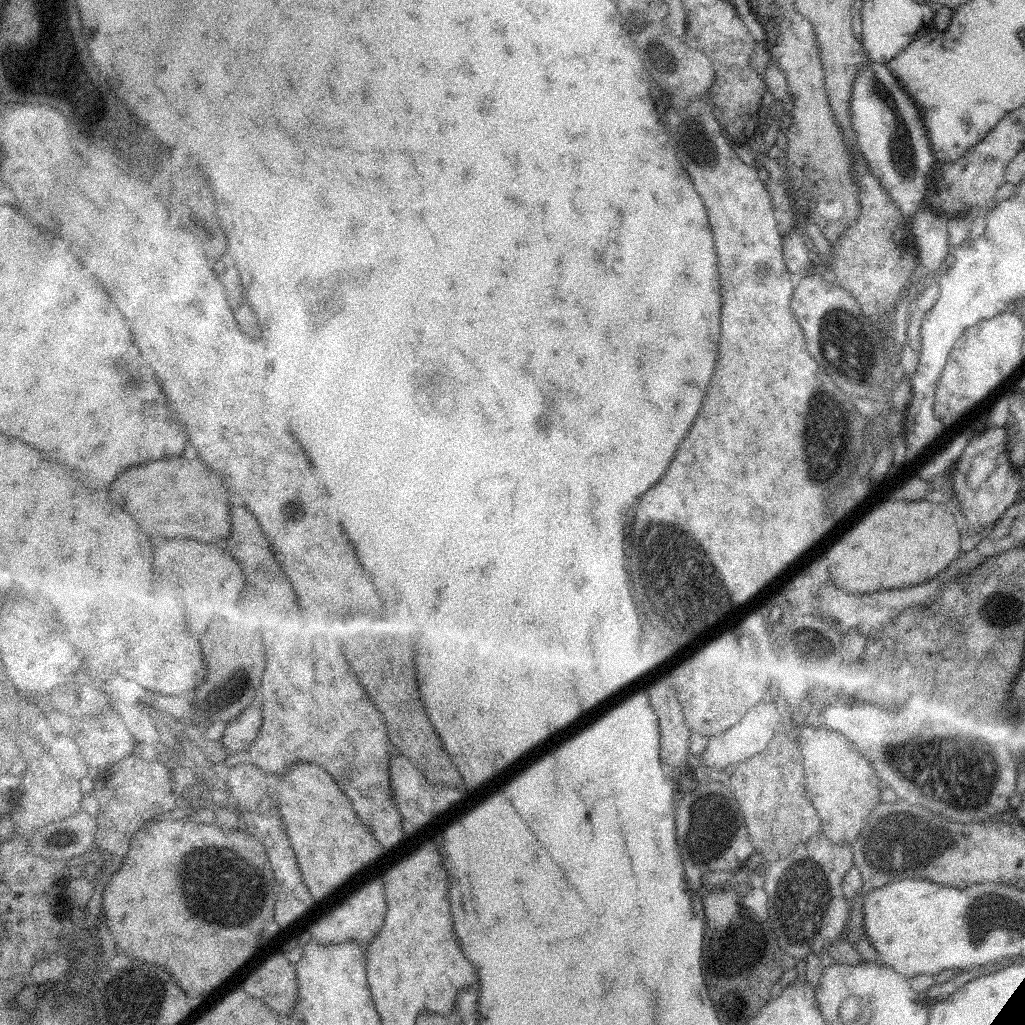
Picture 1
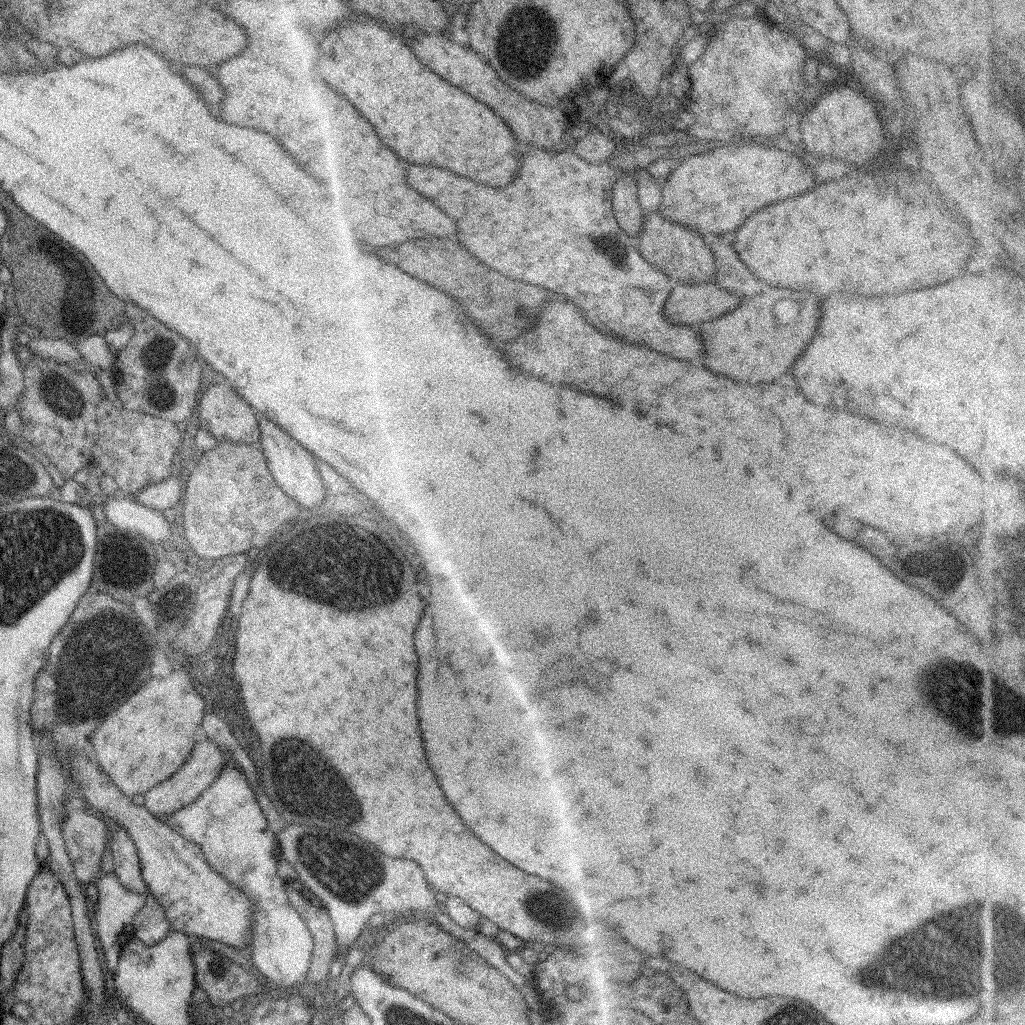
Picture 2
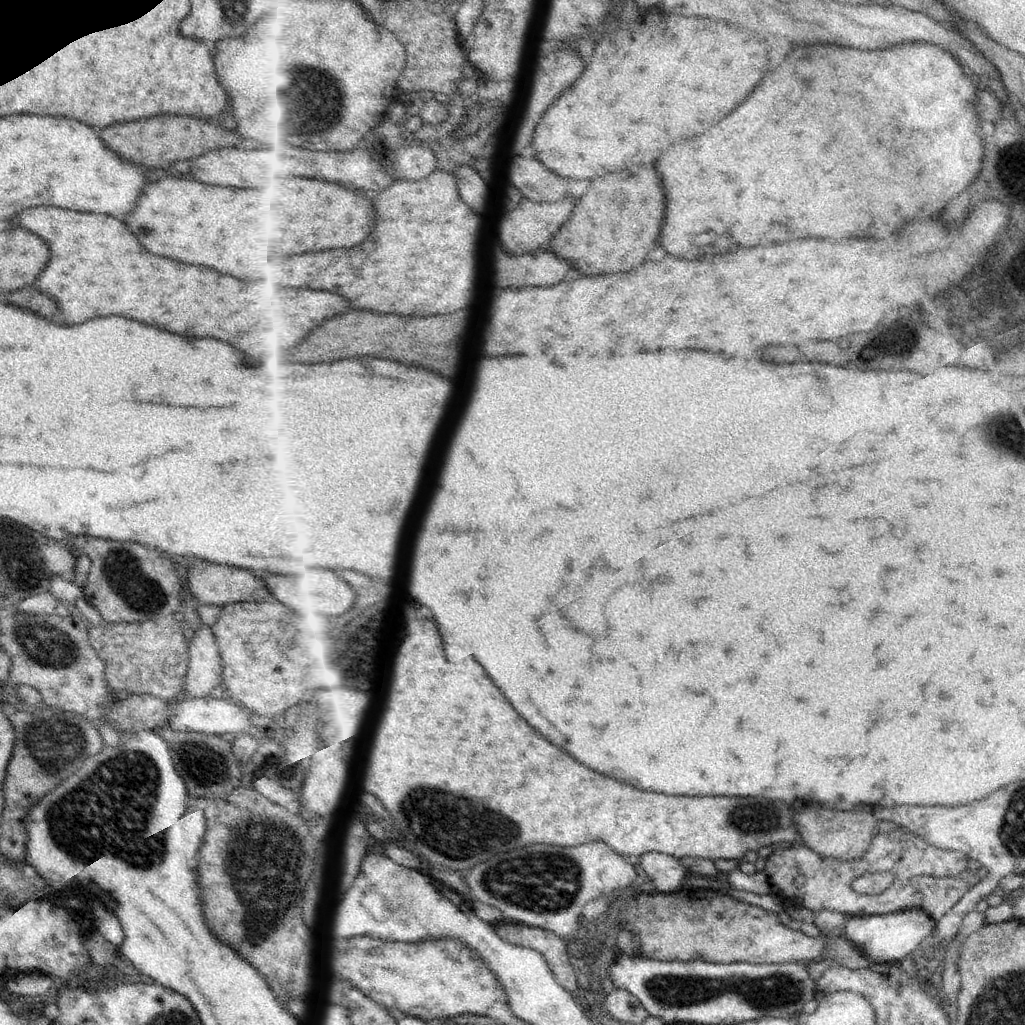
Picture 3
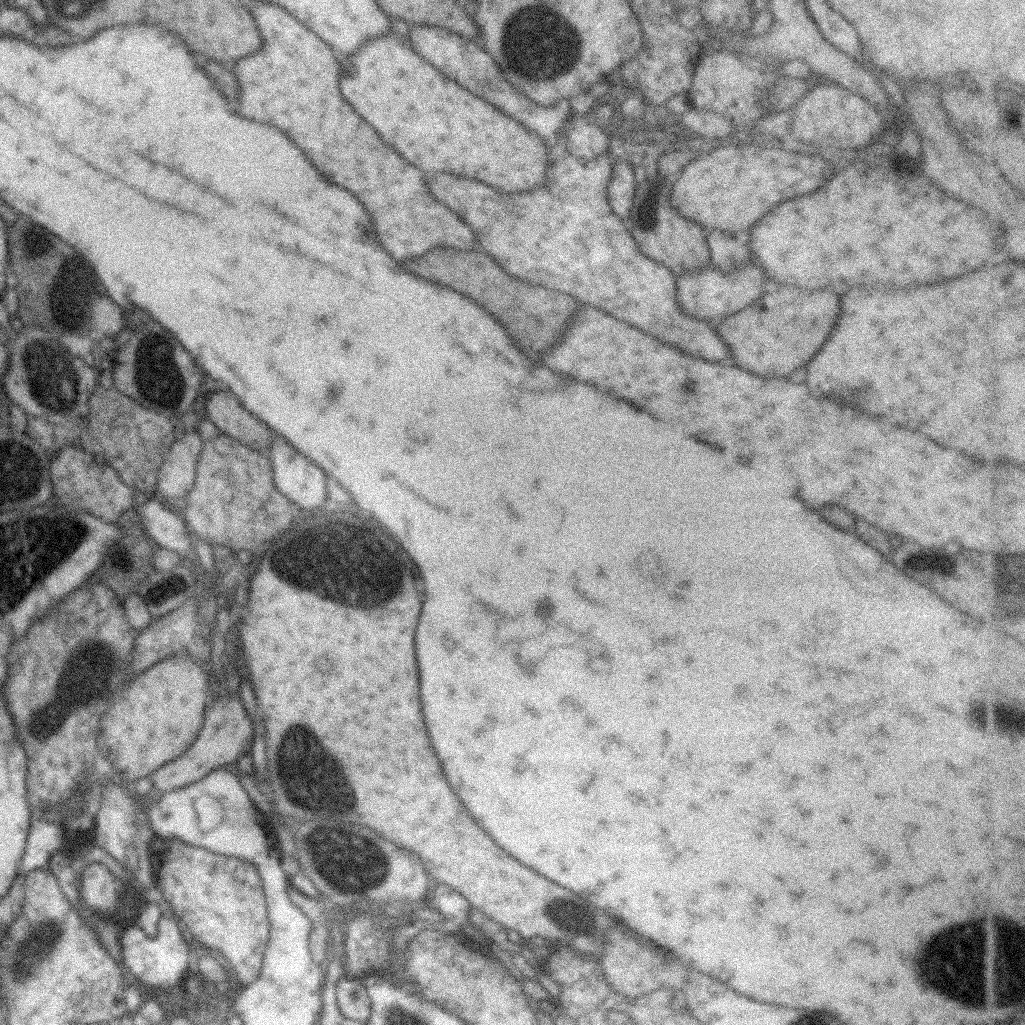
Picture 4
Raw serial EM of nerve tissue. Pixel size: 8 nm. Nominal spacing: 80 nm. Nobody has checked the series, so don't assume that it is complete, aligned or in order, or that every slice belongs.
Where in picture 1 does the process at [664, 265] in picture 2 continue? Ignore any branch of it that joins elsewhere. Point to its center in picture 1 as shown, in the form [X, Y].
[235, 658]

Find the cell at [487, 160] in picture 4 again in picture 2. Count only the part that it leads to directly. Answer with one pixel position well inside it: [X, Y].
[420, 118]

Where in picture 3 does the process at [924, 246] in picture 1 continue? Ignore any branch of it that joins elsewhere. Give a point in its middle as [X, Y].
[622, 1005]

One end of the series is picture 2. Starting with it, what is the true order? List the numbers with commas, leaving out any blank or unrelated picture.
2, 3, 4, 1

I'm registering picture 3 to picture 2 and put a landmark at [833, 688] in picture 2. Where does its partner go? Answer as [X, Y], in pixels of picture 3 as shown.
[885, 493]

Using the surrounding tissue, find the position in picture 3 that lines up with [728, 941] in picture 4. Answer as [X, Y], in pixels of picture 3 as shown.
[918, 761]

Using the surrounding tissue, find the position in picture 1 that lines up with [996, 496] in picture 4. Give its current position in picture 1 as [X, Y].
[110, 234]

